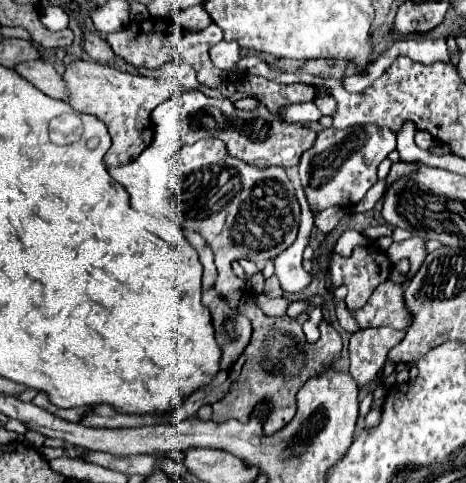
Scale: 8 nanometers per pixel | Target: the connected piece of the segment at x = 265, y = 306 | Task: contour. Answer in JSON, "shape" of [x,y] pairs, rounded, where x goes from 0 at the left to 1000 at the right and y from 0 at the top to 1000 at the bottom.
{"shape":[[[569,609],[556,613],[556,634],[564,646],[573,646],[577,654],[612,654],[616,646],[616,634],[624,625],[612,617],[612,613],[599,613],[599,617],[577,617]]]}

